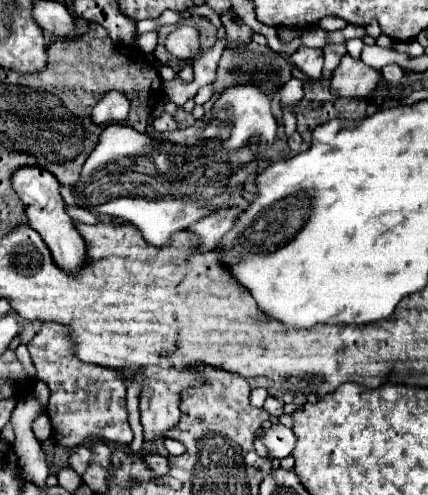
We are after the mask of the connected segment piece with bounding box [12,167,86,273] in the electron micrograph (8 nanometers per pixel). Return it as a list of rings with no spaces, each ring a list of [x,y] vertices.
[[[24,167],[24,169],[18,169],[16,175],[12,175],[12,187],[16,189],[20,201],[24,203],[28,225],[40,233],[40,237],[48,245],[56,265],[68,273],[78,271],[86,259],[86,245],[84,245],[84,239],[80,237],[80,233],[76,231],[72,219],[64,211],[64,201],[58,191],[60,183],[56,181],[56,177],[52,177],[52,173],[48,173],[46,169],[40,169],[40,167]]]

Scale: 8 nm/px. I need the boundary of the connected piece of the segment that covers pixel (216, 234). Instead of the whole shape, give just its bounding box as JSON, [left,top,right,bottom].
[188,207,242,251]

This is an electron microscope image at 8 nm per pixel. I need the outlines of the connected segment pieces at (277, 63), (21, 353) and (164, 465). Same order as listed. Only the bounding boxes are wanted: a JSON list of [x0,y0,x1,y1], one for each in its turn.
[[212,41,292,95],[15,345,36,380],[144,453,168,475]]

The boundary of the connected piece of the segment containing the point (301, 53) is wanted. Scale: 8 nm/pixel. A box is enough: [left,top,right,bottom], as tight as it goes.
[292,47,324,79]

